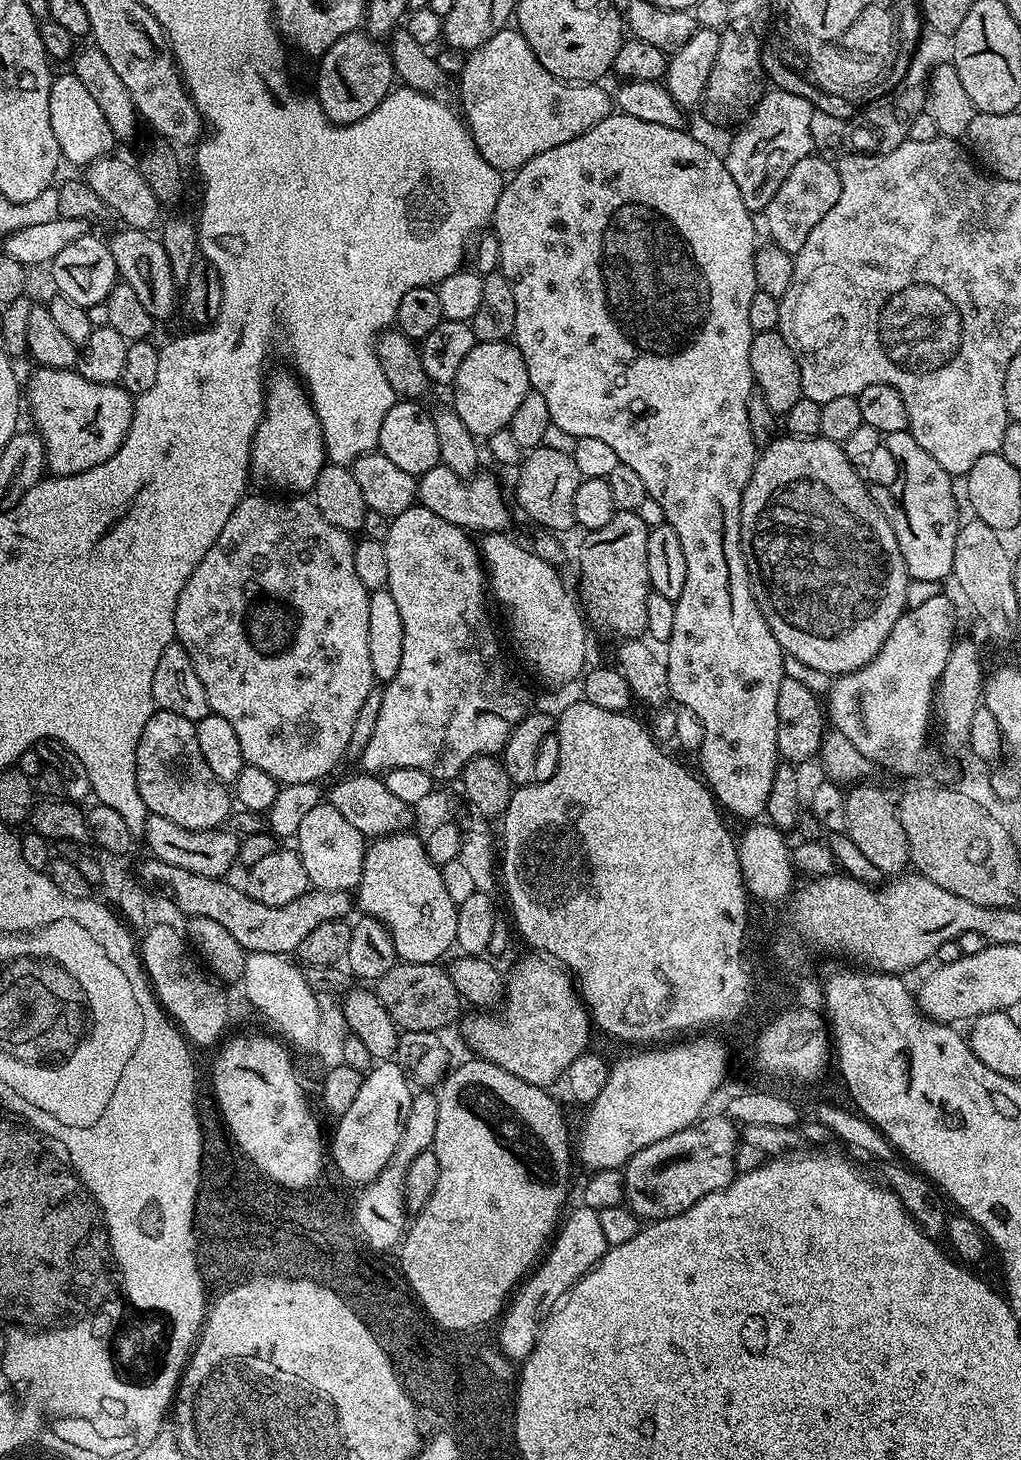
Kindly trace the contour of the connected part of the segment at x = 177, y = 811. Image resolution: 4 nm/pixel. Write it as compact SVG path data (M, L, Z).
M161 710L152 713L138 742L136 777L138 794L142 794L149 813L170 818L170 822L178 822L178 826L210 830L221 827L223 820L233 815L233 797L224 793L227 792L225 784L214 778L210 766L206 766L206 758L202 758L202 749L198 746L196 725L182 714Z

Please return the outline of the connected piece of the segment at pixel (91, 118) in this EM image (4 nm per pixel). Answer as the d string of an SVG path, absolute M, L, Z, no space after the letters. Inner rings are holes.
M71 74L57 75L50 90L50 126L54 129L54 138L58 138L60 155L65 161L79 166L91 166L97 160L113 151L114 137L110 122L102 115L98 102L94 102L90 90L78 82Z

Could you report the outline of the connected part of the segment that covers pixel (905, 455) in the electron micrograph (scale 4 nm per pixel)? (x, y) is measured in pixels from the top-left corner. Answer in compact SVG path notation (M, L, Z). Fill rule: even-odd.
M905 430L903 432L889 432L886 439L890 454L894 454L894 462L900 467L900 473L896 481L892 483L888 500L886 515L892 522L892 529L896 535L896 541L900 547L900 553L904 559L904 564L908 568L908 575L913 581L916 580L944 580L952 576L954 566L955 538L961 528L961 521L956 521L956 496L952 493L953 477L949 476L922 446L912 437L912 433Z

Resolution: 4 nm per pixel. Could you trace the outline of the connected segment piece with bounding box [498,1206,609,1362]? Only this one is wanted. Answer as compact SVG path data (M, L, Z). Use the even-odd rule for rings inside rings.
M585 1206L578 1208L568 1221L565 1219L559 1225L558 1231L543 1257L544 1262L542 1260L537 1263L531 1275L515 1289L514 1295L499 1321L501 1324L498 1348L513 1362L523 1362L528 1359L538 1342L540 1332L548 1323L554 1309L609 1249L606 1234L602 1232L599 1211Z

